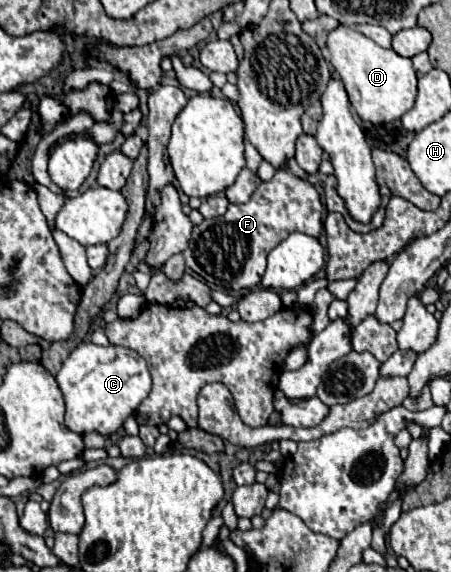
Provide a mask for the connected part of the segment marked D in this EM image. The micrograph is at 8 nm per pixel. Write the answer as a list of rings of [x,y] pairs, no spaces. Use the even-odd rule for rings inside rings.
[[[349,26],[335,28],[329,34],[327,46],[331,54],[331,64],[345,82],[349,100],[361,120],[371,124],[393,122],[399,120],[407,110],[411,110],[411,106],[415,106],[417,76],[409,58],[399,56],[391,48],[377,46],[367,36]]]

